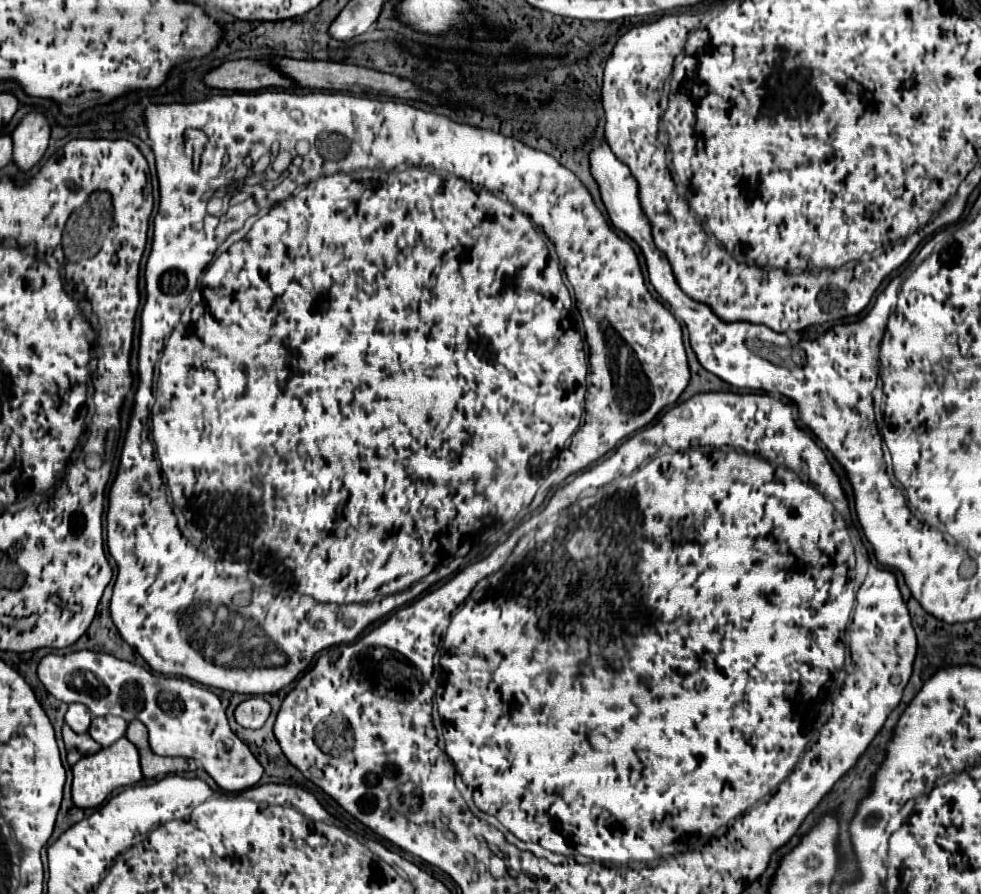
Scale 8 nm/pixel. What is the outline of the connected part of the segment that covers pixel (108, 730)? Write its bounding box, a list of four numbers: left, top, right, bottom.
[88,717,128,747]

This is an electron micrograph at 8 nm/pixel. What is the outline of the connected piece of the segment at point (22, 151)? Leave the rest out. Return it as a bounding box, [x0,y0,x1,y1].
[12,113,50,171]

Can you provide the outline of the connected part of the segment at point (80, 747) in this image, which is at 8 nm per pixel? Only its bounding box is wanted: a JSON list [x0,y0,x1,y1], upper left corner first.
[62,725,102,765]

